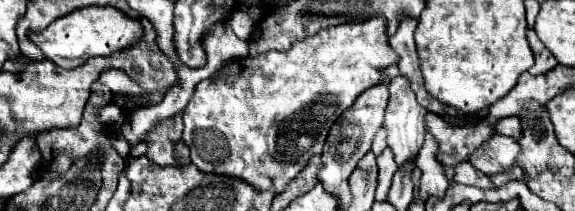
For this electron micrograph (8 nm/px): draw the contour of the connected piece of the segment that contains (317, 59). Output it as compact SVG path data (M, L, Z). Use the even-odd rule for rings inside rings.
M372 17L372 19L362 21L362 23L344 23L344 25L322 29L314 37L308 37L304 41L294 43L294 47L290 51L286 51L286 53L268 51L266 55L260 55L258 59L246 57L246 59L238 59L234 63L226 63L214 77L204 79L202 83L198 83L198 91L194 93L194 99L190 99L190 103L186 105L186 111L184 111L184 135L182 135L182 139L190 147L190 161L202 173L216 173L216 175L226 175L226 177L242 179L248 185L252 185L256 191L274 191L274 195L280 195L288 187L288 183L304 169L304 165L308 163L308 159L312 155L320 155L322 153L326 135L328 135L332 123L338 119L336 115L340 115L344 109L348 109L364 89L382 83L380 69L398 61L396 53L388 45L388 37L384 33L384 27L386 27L386 19L382 19L382 17Z

